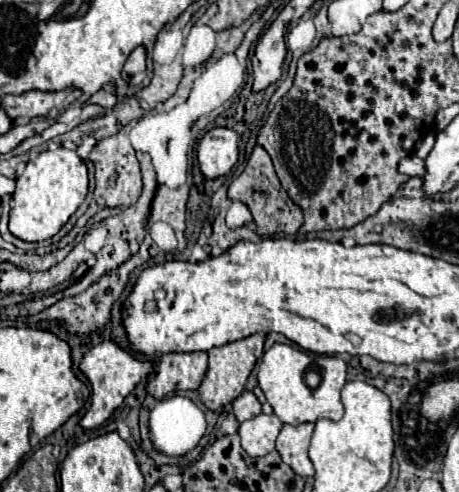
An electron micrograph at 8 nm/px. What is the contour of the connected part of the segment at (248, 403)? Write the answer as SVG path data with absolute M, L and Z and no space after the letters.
M245 390L235 402L233 402L233 414L237 416L239 422L243 420L249 420L253 416L257 416L261 412L261 404L257 400L257 396L249 390Z

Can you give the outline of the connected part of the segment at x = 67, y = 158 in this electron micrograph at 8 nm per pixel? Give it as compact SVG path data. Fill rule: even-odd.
M59 146L57 150L43 150L35 160L29 160L23 174L17 176L9 218L11 234L27 242L41 242L55 236L71 214L83 204L87 190L87 166L75 150L65 146Z

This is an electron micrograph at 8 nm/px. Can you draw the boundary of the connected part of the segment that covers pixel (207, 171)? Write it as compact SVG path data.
M229 128L209 130L197 146L197 162L207 180L215 180L231 172L237 164L237 134Z

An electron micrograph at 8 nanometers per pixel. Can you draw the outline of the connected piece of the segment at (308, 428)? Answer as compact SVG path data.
M283 424L281 434L277 436L277 450L283 458L285 464L289 464L295 474L299 476L313 476L313 464L307 456L307 448L309 448L309 440L313 434L313 424L299 424L299 426L291 426L291 424Z

